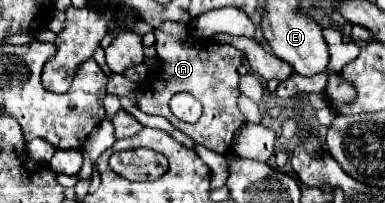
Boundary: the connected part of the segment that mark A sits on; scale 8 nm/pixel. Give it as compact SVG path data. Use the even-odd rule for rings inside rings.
M162 24L154 30L156 34L156 52L160 64L148 72L142 82L142 96L138 98L138 108L142 112L158 114L170 120L178 130L188 134L196 144L206 146L214 152L230 152L234 146L236 132L246 124L246 116L238 108L238 98L242 96L238 82L238 66L244 60L244 54L232 44L220 44L214 40L194 40L190 36L188 24ZM178 92L188 92L198 96L204 106L202 118L196 124L186 124L170 112L170 98Z

